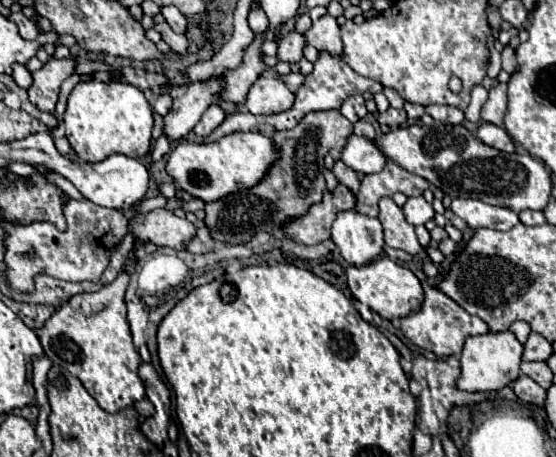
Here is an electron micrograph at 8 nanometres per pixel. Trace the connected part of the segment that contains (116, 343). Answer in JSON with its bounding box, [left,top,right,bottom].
[40,255,144,413]

